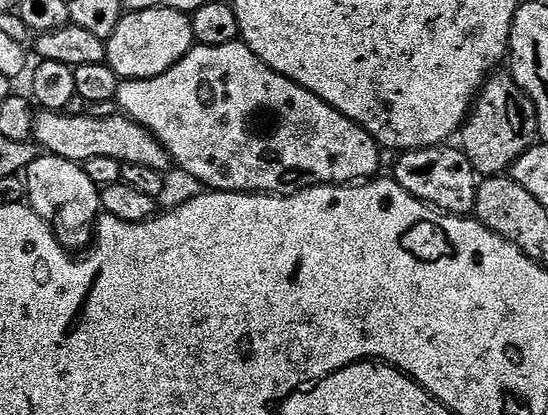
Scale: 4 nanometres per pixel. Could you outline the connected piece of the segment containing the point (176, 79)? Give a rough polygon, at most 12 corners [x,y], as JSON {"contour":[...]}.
{"contour":[[240,42],[122,80],[206,189],[290,196],[382,147]]}

